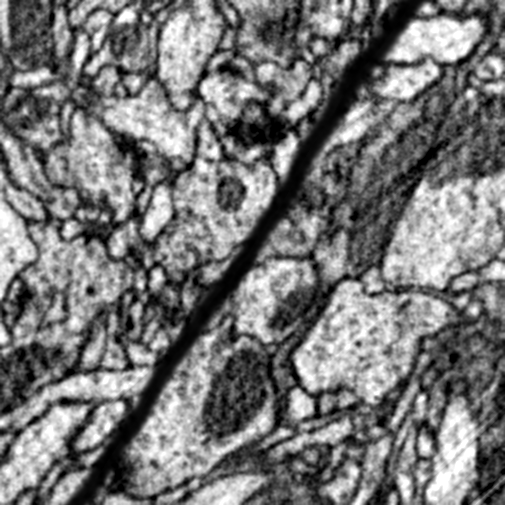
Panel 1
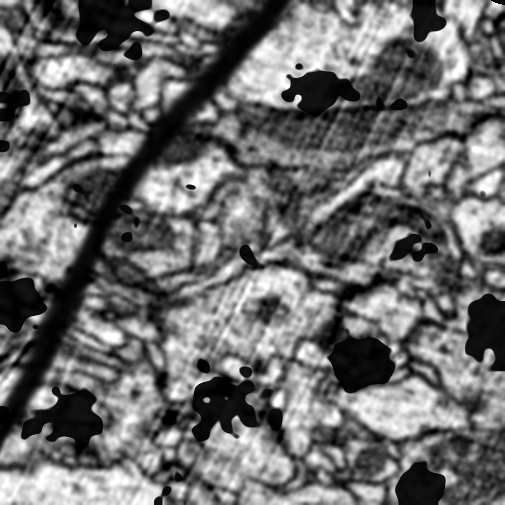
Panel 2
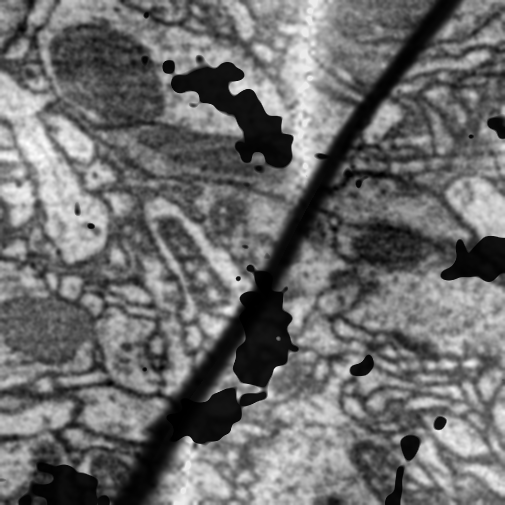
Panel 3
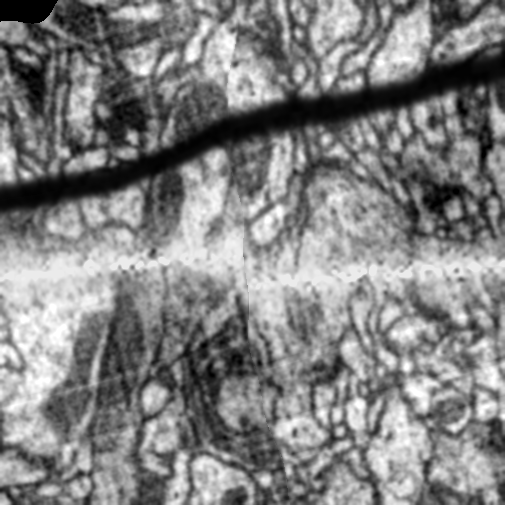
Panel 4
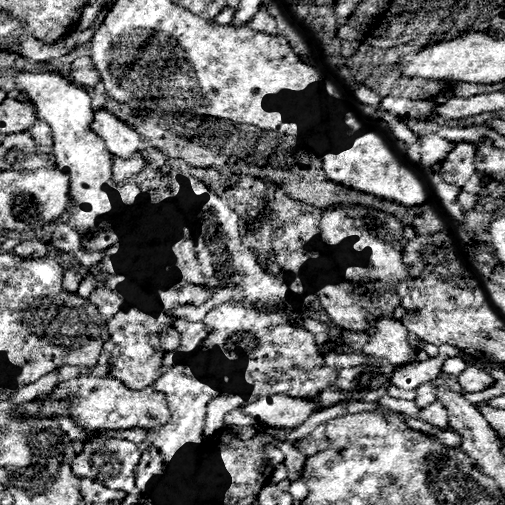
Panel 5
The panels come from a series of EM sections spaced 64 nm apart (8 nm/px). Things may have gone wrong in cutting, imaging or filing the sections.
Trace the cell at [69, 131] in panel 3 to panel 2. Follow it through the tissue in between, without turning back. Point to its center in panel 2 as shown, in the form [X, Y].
[428, 165]

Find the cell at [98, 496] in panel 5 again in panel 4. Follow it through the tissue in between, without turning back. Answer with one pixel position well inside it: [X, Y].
[487, 407]

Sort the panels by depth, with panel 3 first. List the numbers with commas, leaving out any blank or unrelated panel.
3, 5, 1, 2, 4

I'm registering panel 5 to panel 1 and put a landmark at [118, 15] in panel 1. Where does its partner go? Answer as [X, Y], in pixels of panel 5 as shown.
[81, 475]

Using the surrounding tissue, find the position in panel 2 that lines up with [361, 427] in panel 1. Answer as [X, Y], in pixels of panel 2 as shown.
[138, 81]

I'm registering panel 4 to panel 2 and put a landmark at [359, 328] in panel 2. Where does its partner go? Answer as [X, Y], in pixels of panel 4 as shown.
[321, 398]

